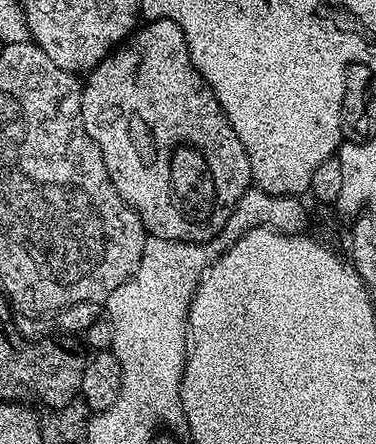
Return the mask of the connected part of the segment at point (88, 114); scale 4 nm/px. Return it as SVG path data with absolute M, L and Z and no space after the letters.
M153 19L145 22L139 29L133 31L121 46L115 48L99 65L93 67L87 79L80 97L80 115L84 119L84 128L88 136L95 141L96 148L102 153L102 161L110 173L110 181L116 186L117 193L128 202L129 207L136 210L138 217L144 222L145 232L158 239L172 239L176 243L191 245L215 240L226 225L227 219L234 213L238 201L250 189L252 170L250 161L246 157L246 149L242 149L242 141L238 141L234 129L228 124L228 118L218 105L207 81L193 65L188 52L188 42L180 26L169 19Z

